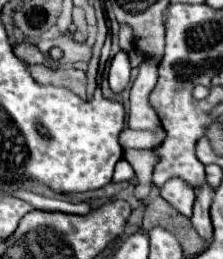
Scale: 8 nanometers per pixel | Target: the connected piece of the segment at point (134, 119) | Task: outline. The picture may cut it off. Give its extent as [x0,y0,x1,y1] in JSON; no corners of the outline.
[128,62,160,130]

